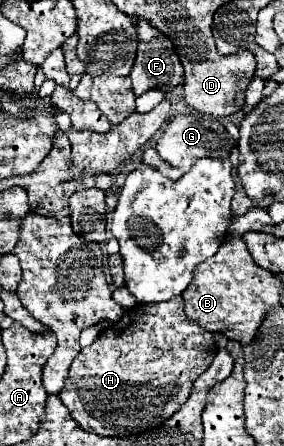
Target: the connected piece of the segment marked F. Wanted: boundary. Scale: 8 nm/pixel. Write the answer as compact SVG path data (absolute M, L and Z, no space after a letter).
M146 20L138 22L138 54L136 54L136 62L134 68L130 72L132 78L132 90L136 96L142 96L146 90L164 90L170 92L174 90L184 76L184 68L172 48L172 42L154 26L150 26Z

